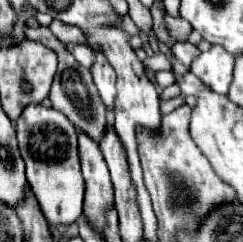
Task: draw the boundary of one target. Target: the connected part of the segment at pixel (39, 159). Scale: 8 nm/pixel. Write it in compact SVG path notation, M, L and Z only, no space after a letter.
M31 103L17 119L19 151L27 165L27 183L31 185L41 211L51 225L69 225L83 213L85 183L77 155L77 133L73 123L53 107Z

